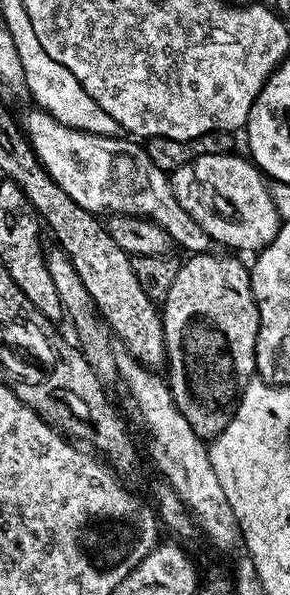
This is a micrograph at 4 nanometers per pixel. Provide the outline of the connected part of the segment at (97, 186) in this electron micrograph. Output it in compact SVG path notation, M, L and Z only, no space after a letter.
M31 108L21 118L21 126L48 175L81 208L92 212L108 209L114 214L148 218L170 236L176 247L187 250L188 255L206 254L212 249L211 238L201 224L197 224L197 220L193 220L193 216L189 216L176 200L168 171L157 168L138 141L122 142L119 136L106 138L103 134L71 130L56 122L52 114L38 108Z

